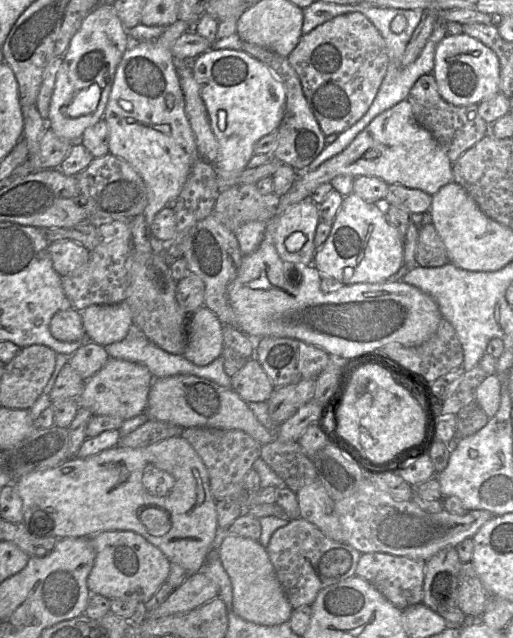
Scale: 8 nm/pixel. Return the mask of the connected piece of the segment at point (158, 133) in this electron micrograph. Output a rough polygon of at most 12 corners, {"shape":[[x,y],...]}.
{"shape":[[132,43],[103,116],[146,184],[148,229],[200,158],[171,53]]}

